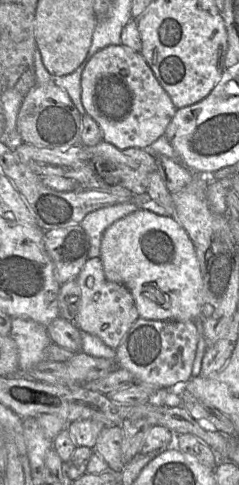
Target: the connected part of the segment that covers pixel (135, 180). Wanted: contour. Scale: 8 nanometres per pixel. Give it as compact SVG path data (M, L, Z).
M101 140L94 146L88 146L87 150L93 156L96 172L107 184L124 187L134 195L147 191L148 175L157 170L155 156L140 148L120 150L111 143Z

